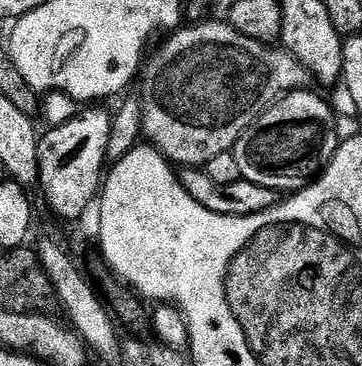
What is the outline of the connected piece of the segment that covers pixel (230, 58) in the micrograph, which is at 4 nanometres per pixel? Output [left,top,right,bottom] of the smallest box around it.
[139,22,311,166]

